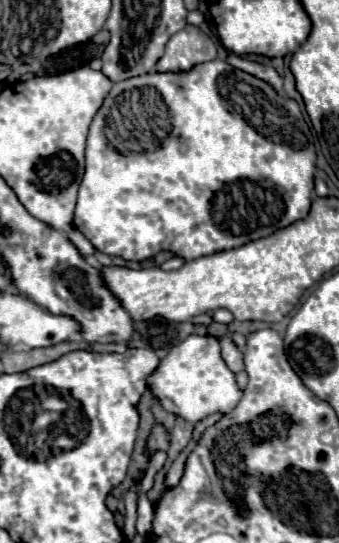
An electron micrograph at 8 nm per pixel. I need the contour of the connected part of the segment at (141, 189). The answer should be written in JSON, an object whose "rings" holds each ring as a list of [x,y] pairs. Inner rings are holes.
{"rings":[[[210,60],[210,62],[202,62],[196,64],[194,68],[186,70],[186,72],[148,72],[148,74],[140,74],[122,82],[114,82],[110,94],[106,96],[104,104],[100,106],[100,110],[96,112],[92,126],[90,126],[90,134],[88,134],[88,144],[86,144],[86,174],[80,182],[78,188],[78,204],[76,204],[76,212],[74,212],[74,226],[94,244],[96,250],[104,252],[104,254],[112,254],[112,256],[120,256],[124,260],[148,260],[152,256],[156,256],[162,250],[170,250],[178,256],[184,256],[186,260],[194,260],[194,258],[202,258],[202,256],[210,256],[216,252],[224,252],[224,250],[232,250],[232,248],[240,248],[244,244],[248,244],[250,240],[258,240],[264,236],[274,234],[276,230],[302,220],[308,212],[310,212],[310,196],[314,190],[314,162],[316,162],[316,154],[314,154],[314,142],[312,142],[312,134],[306,126],[306,120],[302,118],[302,112],[298,108],[298,104],[290,98],[280,98],[274,88],[270,84],[266,84],[264,80],[258,80],[242,70],[232,68],[226,60]],[[256,102],[262,102],[262,126],[256,118]],[[264,190],[278,190],[278,198],[274,198],[274,192],[270,194],[270,198],[266,198]]]}

